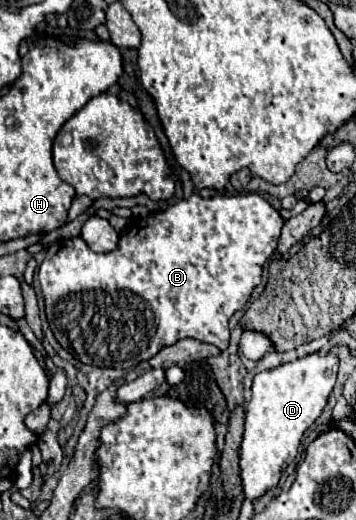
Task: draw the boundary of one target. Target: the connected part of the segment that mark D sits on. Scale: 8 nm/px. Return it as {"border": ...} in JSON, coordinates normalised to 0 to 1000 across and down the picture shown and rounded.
{"border":[[[890,675],[716,721],[688,798],[688,837],[671,863],[688,960],[722,960],[750,940],[767,940],[806,894],[823,890],[857,825],[885,813],[919,779],[924,756],[941,744],[947,706],[952,687],[941,679]]]}

